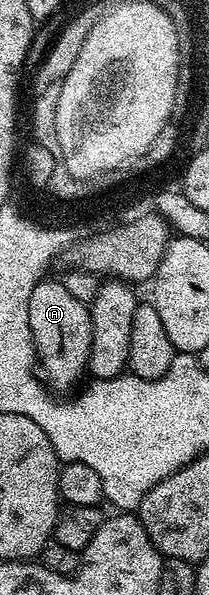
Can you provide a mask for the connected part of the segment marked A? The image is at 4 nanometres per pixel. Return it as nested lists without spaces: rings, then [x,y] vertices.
[[[44,278],[40,280],[37,286],[33,286],[33,294],[29,294],[29,330],[33,334],[33,342],[35,343],[35,355],[37,357],[37,368],[41,373],[42,379],[48,388],[55,394],[67,394],[71,387],[78,382],[87,372],[87,360],[91,356],[91,309],[86,304],[77,302],[77,298],[73,298],[73,294],[69,294],[69,290],[65,290],[65,286],[58,279],[50,280]]]

